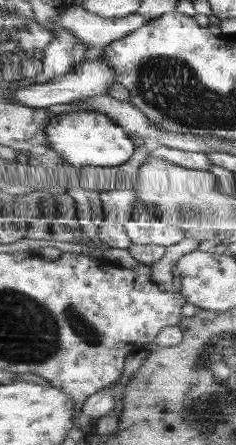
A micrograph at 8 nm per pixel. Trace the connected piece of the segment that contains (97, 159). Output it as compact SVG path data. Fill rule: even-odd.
M70 111L51 114L46 126L48 146L75 167L113 168L129 162L139 141L110 117L99 112Z

